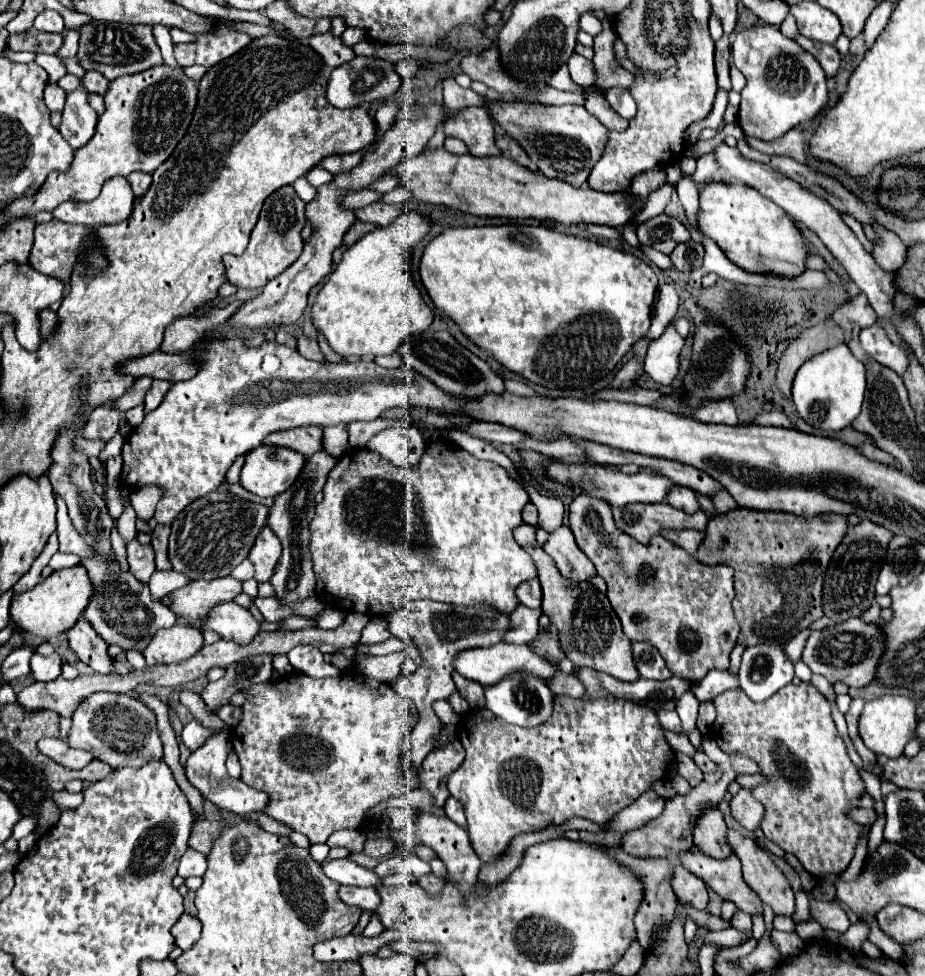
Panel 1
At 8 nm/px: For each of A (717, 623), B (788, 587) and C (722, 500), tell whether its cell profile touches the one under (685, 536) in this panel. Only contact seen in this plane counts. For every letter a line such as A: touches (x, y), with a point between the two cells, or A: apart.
A: touches (677, 545)
B: touches (701, 543)
C: apart

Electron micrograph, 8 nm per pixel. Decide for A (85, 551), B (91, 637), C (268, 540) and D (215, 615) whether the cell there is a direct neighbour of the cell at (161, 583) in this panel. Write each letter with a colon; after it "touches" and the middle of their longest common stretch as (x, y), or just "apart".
A: apart
B: apart
C: apart
D: apart

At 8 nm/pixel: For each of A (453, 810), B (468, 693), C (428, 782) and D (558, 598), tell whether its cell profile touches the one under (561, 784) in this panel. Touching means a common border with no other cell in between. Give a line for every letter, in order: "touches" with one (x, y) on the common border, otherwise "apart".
A: touches (463, 808)
B: touches (477, 708)
C: touches (458, 766)
D: touches (587, 665)

